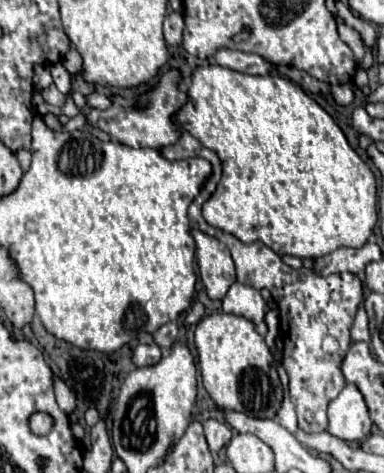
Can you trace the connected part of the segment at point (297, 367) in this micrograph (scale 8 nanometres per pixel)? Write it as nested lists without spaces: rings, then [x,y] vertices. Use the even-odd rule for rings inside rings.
[[[182,132],[180,140],[168,148],[162,148],[162,156],[166,158],[192,158],[200,156],[212,162],[214,172],[208,178],[206,186],[202,188],[200,196],[194,198],[194,202],[188,208],[188,216],[192,222],[194,230],[206,232],[208,236],[214,236],[222,240],[234,258],[236,264],[236,274],[238,282],[254,286],[254,288],[268,288],[272,292],[274,302],[278,304],[280,310],[280,340],[284,344],[282,348],[282,366],[288,374],[288,388],[290,388],[290,400],[296,408],[298,414],[298,428],[304,430],[306,434],[316,434],[328,430],[328,420],[326,420],[326,408],[330,400],[334,400],[342,388],[346,386],[346,380],[340,372],[340,364],[344,354],[350,348],[350,328],[356,316],[356,310],[362,302],[362,282],[356,274],[350,272],[340,272],[340,274],[330,274],[330,276],[318,276],[310,268],[300,268],[294,270],[286,266],[278,254],[274,254],[268,246],[262,242],[252,242],[252,244],[240,244],[236,238],[224,234],[218,228],[212,228],[204,218],[202,218],[202,204],[214,194],[220,176],[222,176],[222,162],[218,160],[218,154],[214,150],[204,148],[194,136],[188,132]],[[326,336],[332,336],[338,342],[338,352],[328,354],[322,350],[322,342]]]

